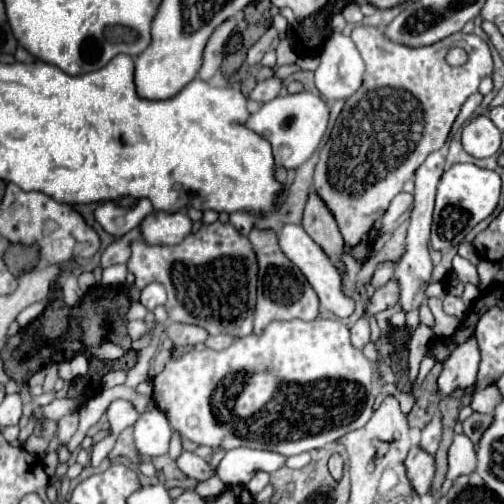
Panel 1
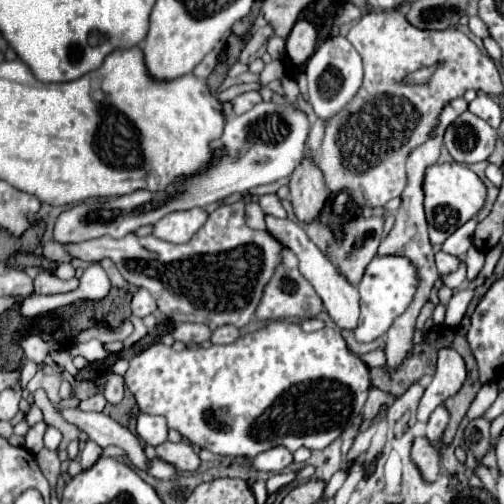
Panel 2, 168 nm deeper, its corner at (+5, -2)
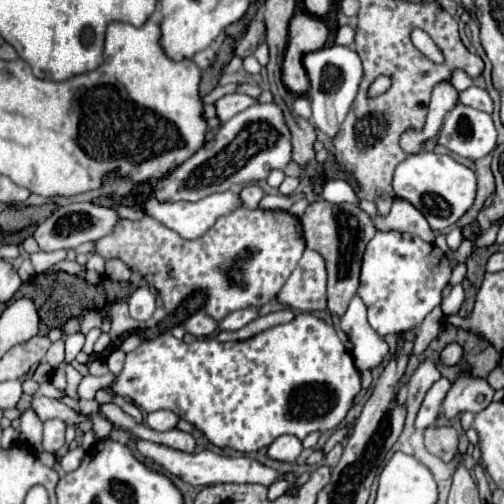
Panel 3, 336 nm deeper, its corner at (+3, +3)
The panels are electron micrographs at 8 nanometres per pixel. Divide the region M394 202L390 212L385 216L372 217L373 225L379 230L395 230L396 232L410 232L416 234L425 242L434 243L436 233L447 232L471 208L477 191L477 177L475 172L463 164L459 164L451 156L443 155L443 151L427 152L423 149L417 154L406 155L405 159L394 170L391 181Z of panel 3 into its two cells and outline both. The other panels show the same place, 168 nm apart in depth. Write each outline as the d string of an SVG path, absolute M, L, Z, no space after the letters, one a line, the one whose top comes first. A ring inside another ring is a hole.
M423 149L417 154L406 155L394 170L391 181L394 199L407 201L415 206L427 219L436 233L447 232L471 208L477 191L475 172L459 164L443 151L427 152Z
M394 199L390 212L385 216L372 217L373 225L379 230L395 230L396 232L410 232L416 234L425 242L434 243L436 232L431 229L427 219L415 206L407 201Z

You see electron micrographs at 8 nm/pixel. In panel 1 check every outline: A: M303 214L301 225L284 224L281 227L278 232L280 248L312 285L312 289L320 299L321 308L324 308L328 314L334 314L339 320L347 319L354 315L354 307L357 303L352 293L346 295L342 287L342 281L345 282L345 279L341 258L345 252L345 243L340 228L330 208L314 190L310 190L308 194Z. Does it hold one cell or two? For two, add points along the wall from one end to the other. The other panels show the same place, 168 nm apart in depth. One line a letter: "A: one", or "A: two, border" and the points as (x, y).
A: two, border (301, 225), (303, 230), (343, 273)

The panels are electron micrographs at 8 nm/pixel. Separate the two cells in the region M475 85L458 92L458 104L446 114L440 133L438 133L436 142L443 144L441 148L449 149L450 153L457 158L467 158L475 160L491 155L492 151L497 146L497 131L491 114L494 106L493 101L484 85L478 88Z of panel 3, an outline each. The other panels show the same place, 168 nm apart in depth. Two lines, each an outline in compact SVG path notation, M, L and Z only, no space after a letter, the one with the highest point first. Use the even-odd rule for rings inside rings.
M477 83L475 85L458 92L458 103L465 104L465 106L471 106L471 108L476 108L487 114L491 115L494 109L493 101L489 97L489 94L484 85L480 85L478 88Z
M458 103L446 114L436 142L457 158L477 161L491 155L497 136L491 115Z

